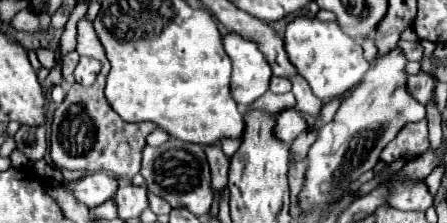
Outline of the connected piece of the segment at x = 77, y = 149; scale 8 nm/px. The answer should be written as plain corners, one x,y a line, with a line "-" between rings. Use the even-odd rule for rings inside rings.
79,20
77,24
76,51
80,56
99,58
103,64
103,70
93,86
85,88
75,84
67,92
61,106
55,110
53,122
51,122
51,160
59,168
89,170
89,172
105,170
115,174
117,178
131,180
141,168
141,148
145,146
145,136
153,132
157,126
153,122
127,124
109,106
103,94
103,88
105,88
105,80
111,64
105,56
105,48
101,46
101,40
93,30
93,24
87,20

